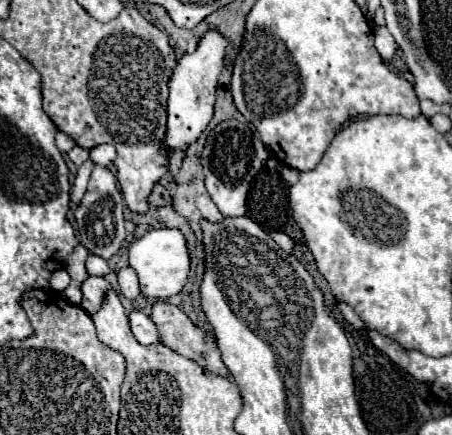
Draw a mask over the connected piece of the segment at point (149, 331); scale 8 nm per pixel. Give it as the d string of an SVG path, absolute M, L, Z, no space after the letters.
M131 311L129 313L129 321L131 321L131 331L135 335L135 339L141 345L153 345L159 343L159 331L157 325L141 311Z

